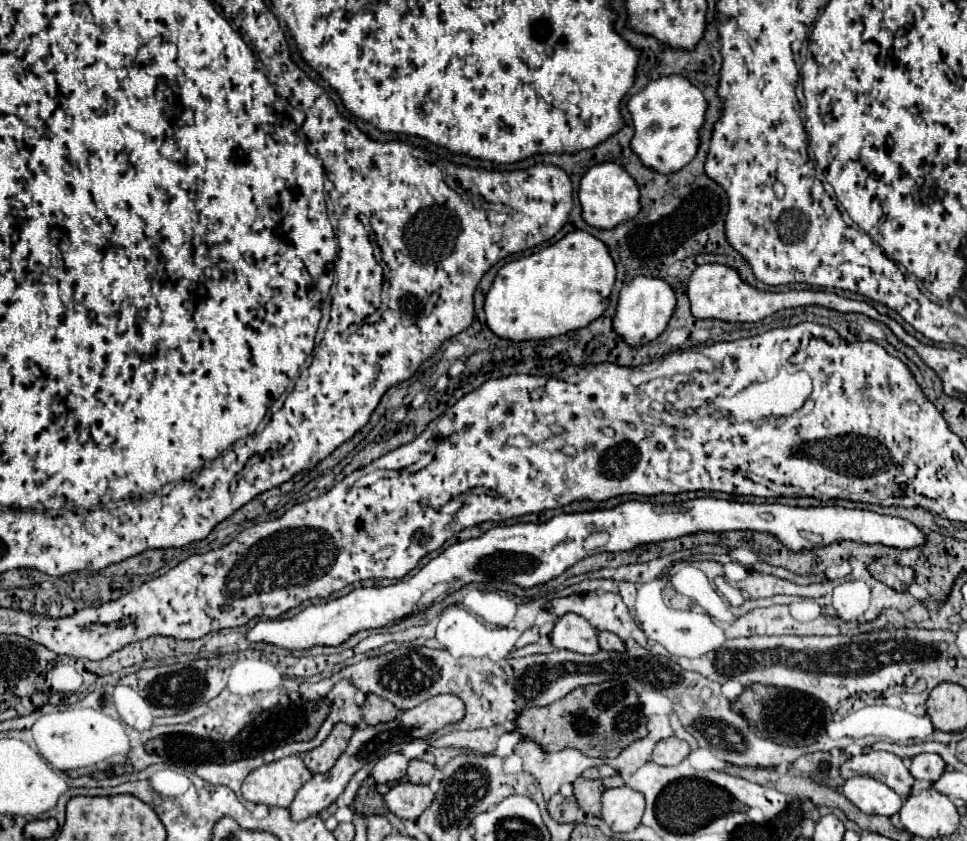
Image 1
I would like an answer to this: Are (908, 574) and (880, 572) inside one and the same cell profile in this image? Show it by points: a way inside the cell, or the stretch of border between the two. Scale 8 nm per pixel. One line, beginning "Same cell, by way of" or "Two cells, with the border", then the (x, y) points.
Same cell, by way of (904, 578), (899, 573)

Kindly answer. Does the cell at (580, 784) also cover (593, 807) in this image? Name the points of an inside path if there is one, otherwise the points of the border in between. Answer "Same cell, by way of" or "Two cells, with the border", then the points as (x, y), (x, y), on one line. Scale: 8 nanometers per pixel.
Same cell, by way of (588, 797)

